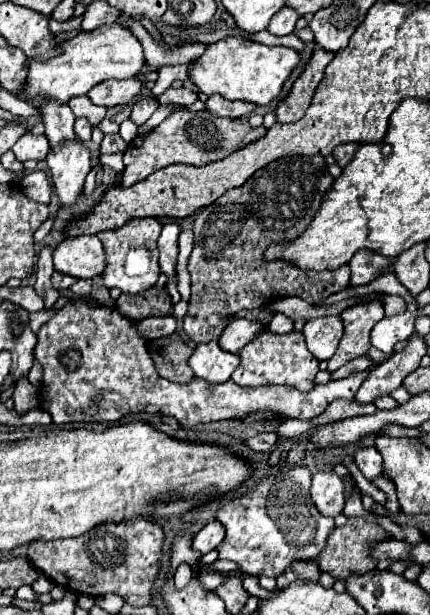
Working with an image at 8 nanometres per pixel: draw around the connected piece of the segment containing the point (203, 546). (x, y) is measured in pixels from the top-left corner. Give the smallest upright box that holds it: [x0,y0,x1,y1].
[194,522,224,554]

